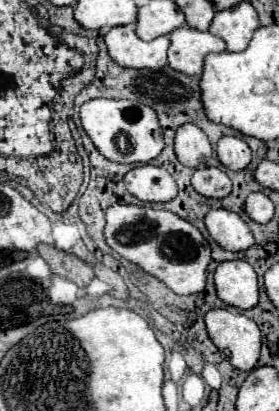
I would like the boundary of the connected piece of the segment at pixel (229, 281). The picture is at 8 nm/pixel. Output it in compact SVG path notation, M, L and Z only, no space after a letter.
M225 261L213 273L217 297L237 309L251 309L259 301L259 285L247 261Z

